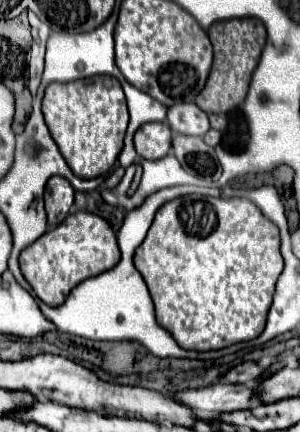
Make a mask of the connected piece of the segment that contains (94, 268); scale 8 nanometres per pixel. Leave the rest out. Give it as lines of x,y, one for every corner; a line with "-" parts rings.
77,211
69,215
59,227
47,231
33,245
29,245
21,253
19,263
21,263
23,277
33,287
35,295
43,303
51,307
59,307
75,285
79,285
87,277
95,277
115,267
119,259
121,259
121,253
117,245
117,235
111,229
111,225
99,215

